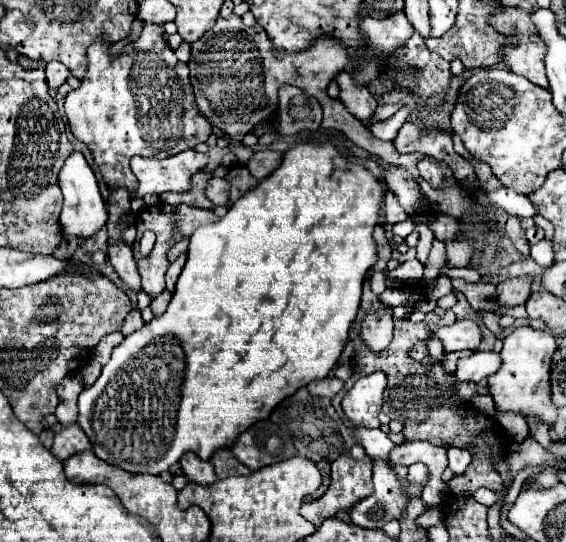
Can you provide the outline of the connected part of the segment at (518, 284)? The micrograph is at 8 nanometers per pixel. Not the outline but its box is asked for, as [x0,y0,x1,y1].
[496,277,530,307]

